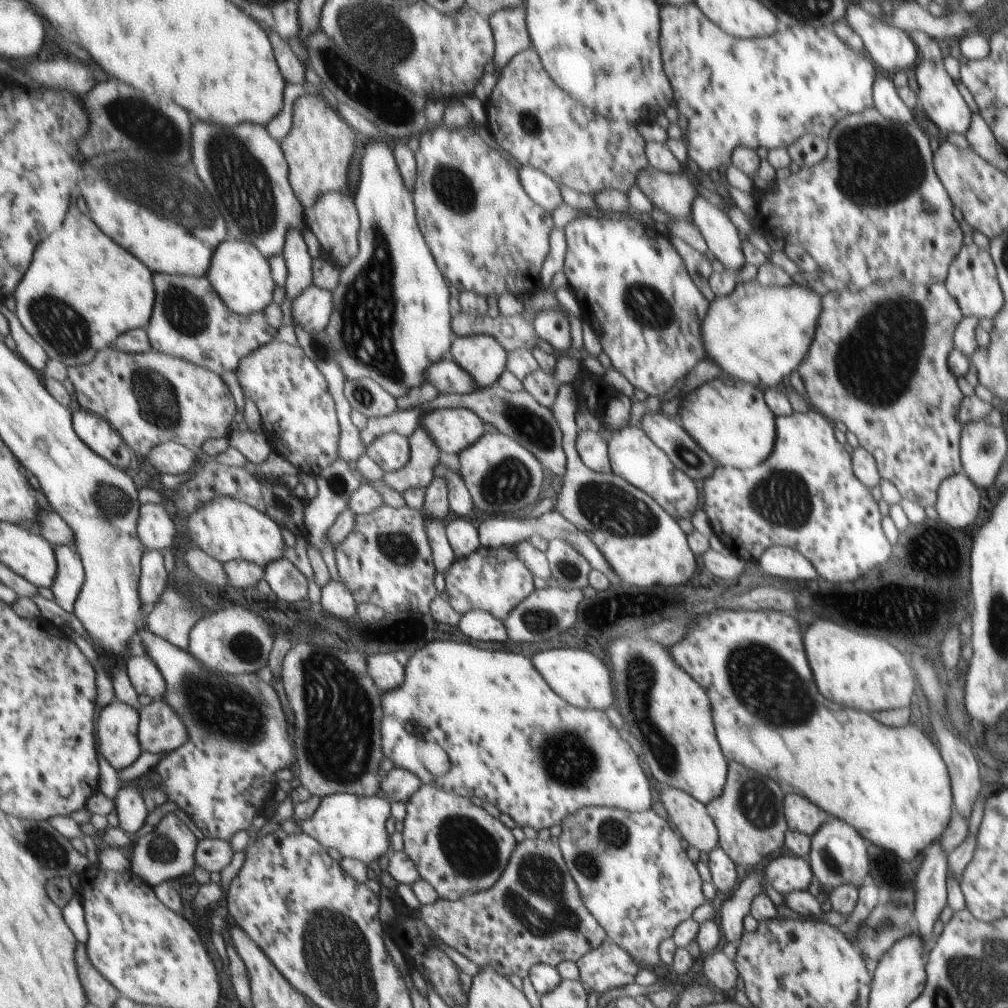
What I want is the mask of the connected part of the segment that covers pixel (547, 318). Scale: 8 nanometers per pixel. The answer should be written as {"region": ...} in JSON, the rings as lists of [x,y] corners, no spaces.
{"region":[[[559,309],[538,313],[532,324],[535,333],[553,346],[556,358],[566,356],[568,349],[564,346],[570,346],[570,323]]]}

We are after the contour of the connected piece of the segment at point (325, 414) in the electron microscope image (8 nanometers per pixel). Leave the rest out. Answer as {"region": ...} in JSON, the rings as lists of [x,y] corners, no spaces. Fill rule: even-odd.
{"region":[[[276,340],[260,348],[254,354],[243,360],[238,374],[239,382],[246,396],[251,398],[261,410],[264,424],[272,424],[266,428],[272,428],[274,441],[278,440],[278,446],[282,450],[280,455],[288,461],[294,462],[299,470],[322,470],[333,465],[340,456],[342,420],[338,408],[338,402],[331,391],[331,385],[322,369],[315,363],[311,356],[304,350],[302,345],[294,346],[282,340]]]}

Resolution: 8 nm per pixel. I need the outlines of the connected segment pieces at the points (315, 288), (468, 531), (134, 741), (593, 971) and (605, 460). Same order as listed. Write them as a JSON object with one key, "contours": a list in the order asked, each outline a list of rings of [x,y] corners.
{"contours":[[[[314,283],[292,305],[294,324],[302,325],[309,334],[327,330],[335,309],[334,291]]],[[[463,517],[452,520],[445,527],[447,528],[447,539],[458,559],[474,554],[482,546],[478,529]]],[[[117,698],[100,714],[101,750],[118,771],[132,766],[143,753],[139,739],[141,723],[141,710]]],[[[605,940],[598,948],[588,951],[578,959],[579,978],[584,986],[592,988],[596,994],[606,994],[610,988],[624,988],[634,982],[638,964],[631,954],[620,945]]],[[[580,431],[574,446],[576,446],[581,460],[590,470],[604,474],[611,472],[607,439],[600,432]]]]}

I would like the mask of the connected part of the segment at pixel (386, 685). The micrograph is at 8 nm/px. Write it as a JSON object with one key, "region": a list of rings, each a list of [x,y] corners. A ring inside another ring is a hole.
{"region":[[[383,652],[372,653],[366,656],[367,671],[375,681],[379,690],[386,691],[399,687],[406,679],[402,664],[394,658],[394,654]]]}

